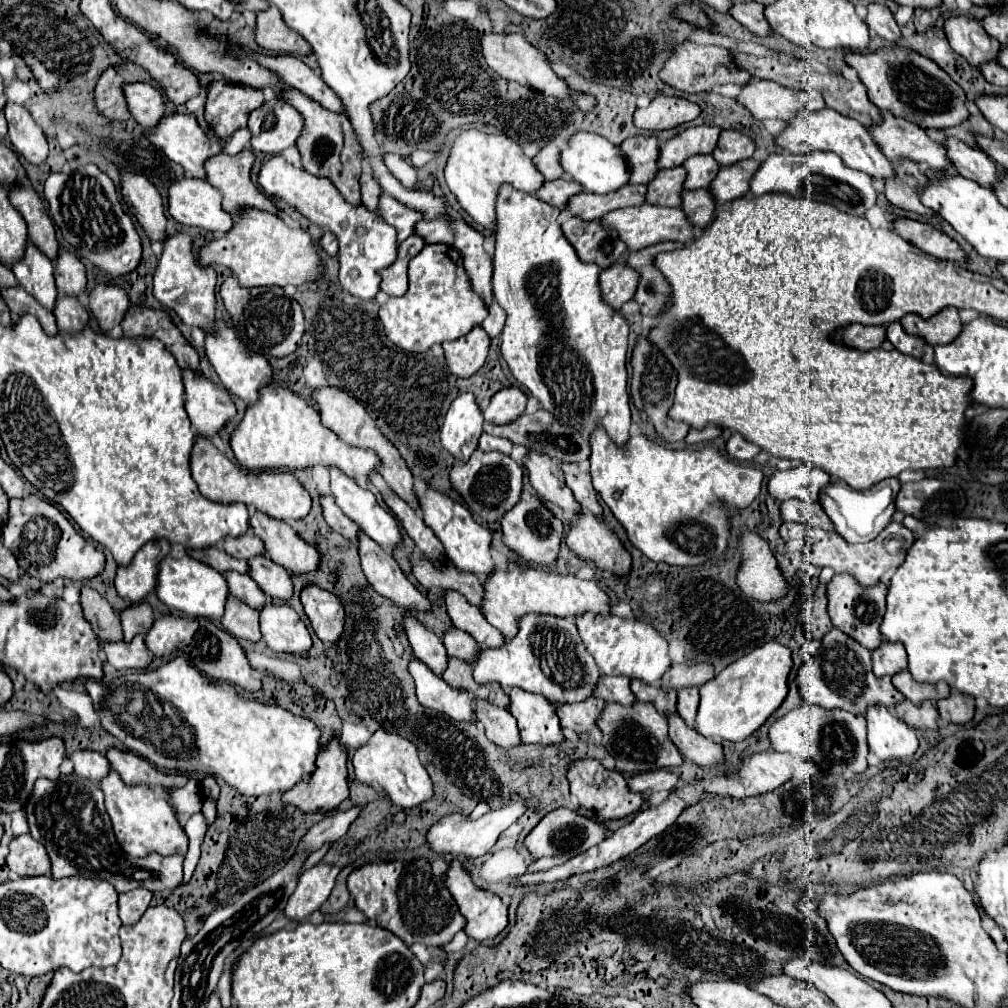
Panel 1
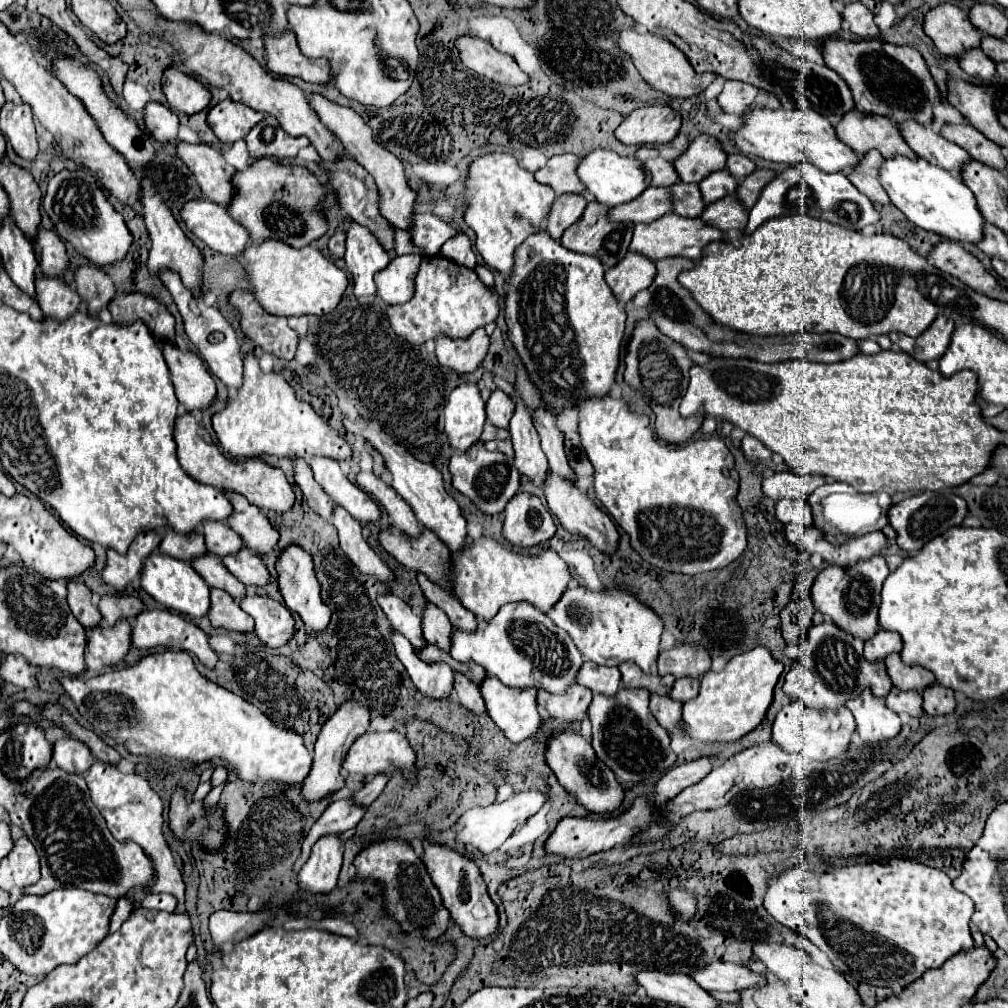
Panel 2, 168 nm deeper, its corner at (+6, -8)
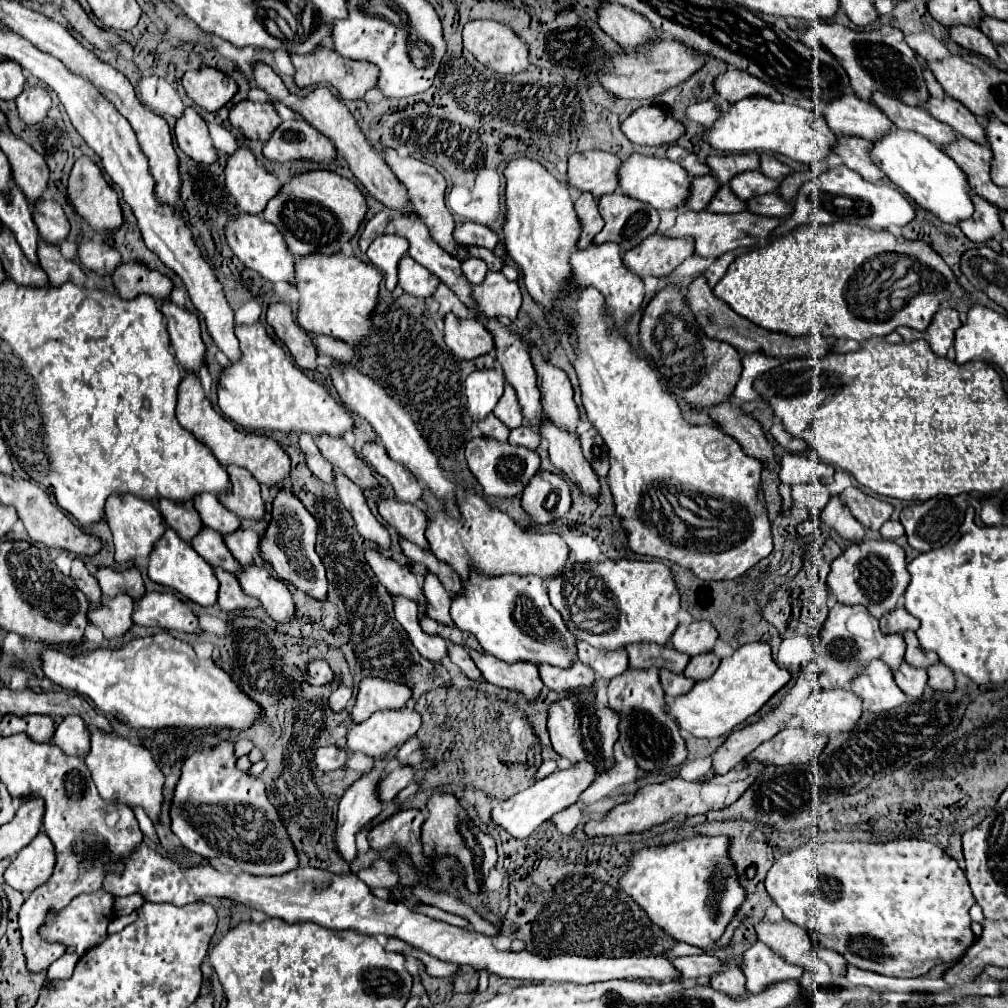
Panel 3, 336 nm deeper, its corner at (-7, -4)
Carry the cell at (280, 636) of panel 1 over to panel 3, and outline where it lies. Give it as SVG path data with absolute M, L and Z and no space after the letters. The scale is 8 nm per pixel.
M244 566L238 574L238 580L248 596L254 596L262 602L262 608L274 622L284 624L296 616L294 600L288 586L282 580L272 578L264 570L264 566Z

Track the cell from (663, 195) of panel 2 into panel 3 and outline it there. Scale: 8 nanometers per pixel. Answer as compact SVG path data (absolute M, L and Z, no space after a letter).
M708 174L708 176L698 176L692 180L692 194L688 194L688 202L680 206L680 210L704 210L714 192L720 188L720 184Z

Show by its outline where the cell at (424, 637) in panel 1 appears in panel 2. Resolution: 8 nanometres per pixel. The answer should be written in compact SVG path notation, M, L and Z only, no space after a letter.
M385 592L385 594L379 594L377 602L383 608L383 612L387 614L393 630L399 630L417 650L427 644L423 638L423 632L421 632L421 618L417 614L413 614L411 606L407 606L405 600L401 600L399 596L395 596L391 592Z

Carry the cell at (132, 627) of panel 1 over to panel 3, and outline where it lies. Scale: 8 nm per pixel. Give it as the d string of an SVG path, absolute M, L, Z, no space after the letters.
M98 568L98 584L102 588L104 596L118 596L118 594L128 594L132 600L140 600L146 592L142 576L136 568L124 570L124 572L116 572L110 568Z

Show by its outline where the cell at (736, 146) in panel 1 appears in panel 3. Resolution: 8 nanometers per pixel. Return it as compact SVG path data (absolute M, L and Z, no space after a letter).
M760 154L760 168L758 168L764 176L768 176L768 178L774 178L774 180L778 180L778 178L784 178L784 174L788 174L790 172L790 168L786 166L786 164L782 164L782 162L778 162L774 156L770 156L770 154Z

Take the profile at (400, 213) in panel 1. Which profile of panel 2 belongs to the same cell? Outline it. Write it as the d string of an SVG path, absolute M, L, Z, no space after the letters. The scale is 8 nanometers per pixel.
M415 214L413 218L413 228L411 228L413 244L431 256L437 254L441 246L455 234L459 234L457 228L443 222L435 214Z

